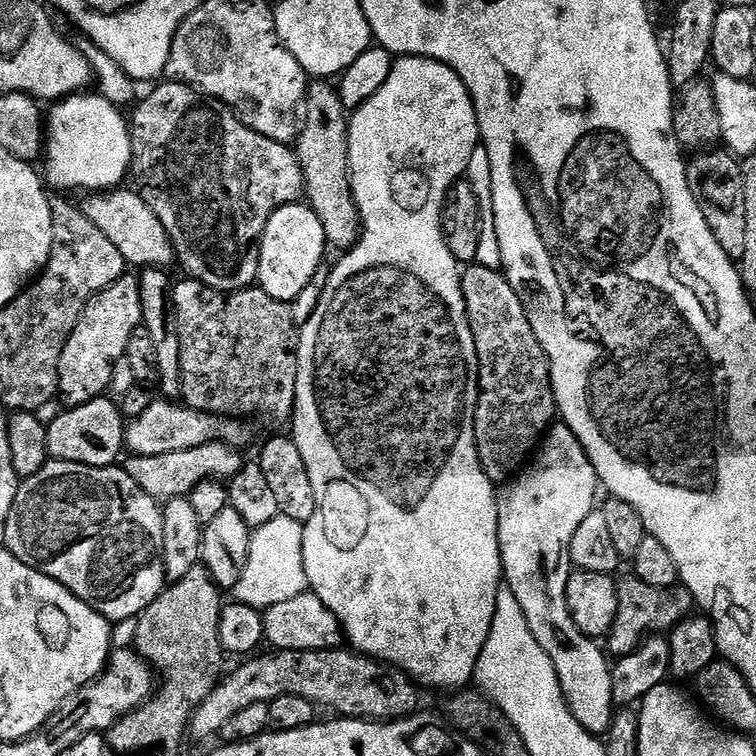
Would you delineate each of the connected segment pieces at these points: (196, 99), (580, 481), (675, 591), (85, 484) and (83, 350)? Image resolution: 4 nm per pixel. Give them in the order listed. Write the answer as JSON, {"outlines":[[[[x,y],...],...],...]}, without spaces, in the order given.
{"outlines":[[[[160,82],[148,97],[141,99],[130,112],[130,131],[132,134],[132,166],[131,175],[136,175],[135,187],[146,204],[154,210],[162,226],[165,227],[166,234],[172,240],[175,259],[178,264],[185,268],[187,275],[191,279],[202,282],[219,292],[240,292],[244,288],[253,287],[260,279],[260,239],[266,230],[266,222],[282,206],[297,203],[305,195],[304,175],[302,166],[298,162],[295,151],[283,139],[271,140],[268,136],[263,136],[260,132],[255,132],[252,128],[247,128],[229,105],[223,104],[221,100],[213,100],[197,92],[194,88],[189,88],[187,84],[179,82]]],[[[556,422],[548,429],[542,447],[535,453],[531,463],[519,475],[507,481],[505,488],[508,489],[501,491],[498,496],[498,538],[506,587],[512,591],[514,598],[518,598],[518,606],[522,606],[522,614],[526,614],[530,634],[534,634],[538,646],[546,650],[558,674],[558,682],[562,686],[564,700],[570,706],[570,714],[574,714],[574,718],[578,718],[578,722],[592,735],[603,737],[612,725],[614,715],[611,694],[613,665],[605,649],[601,645],[600,649],[593,637],[582,634],[582,630],[574,626],[574,618],[570,618],[570,610],[566,606],[566,586],[574,571],[570,542],[578,526],[582,526],[582,521],[597,507],[596,471],[574,430],[570,430],[563,422]]],[[[635,578],[621,579],[619,585],[618,618],[614,618],[614,626],[606,637],[607,651],[613,657],[621,658],[630,655],[644,643],[647,637],[671,633],[672,629],[693,615],[694,601],[688,588],[683,586],[675,588],[650,586]]],[[[49,459],[48,464],[42,466],[42,470],[38,470],[38,474],[21,480],[20,489],[17,490],[14,498],[14,506],[10,510],[10,518],[6,522],[6,534],[2,537],[2,544],[18,559],[26,562],[26,566],[37,568],[42,574],[46,574],[58,581],[59,584],[67,586],[77,598],[89,604],[95,612],[102,614],[110,622],[139,618],[150,606],[150,602],[154,602],[154,598],[158,598],[166,587],[164,555],[162,554],[161,505],[154,498],[150,498],[150,494],[146,494],[146,490],[142,490],[142,486],[138,486],[138,482],[134,482],[134,478],[130,478],[128,471],[120,466],[91,468],[78,462]]],[[[126,274],[90,298],[58,362],[58,396],[68,408],[97,400],[111,389],[114,366],[125,359],[126,342],[130,342],[130,334],[143,323],[139,275]]]]}

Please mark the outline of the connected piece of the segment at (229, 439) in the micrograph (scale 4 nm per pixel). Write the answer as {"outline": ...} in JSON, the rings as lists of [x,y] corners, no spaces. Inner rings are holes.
{"outline":[[[168,398],[153,399],[150,410],[142,418],[131,421],[126,428],[126,448],[133,456],[174,454],[174,450],[194,450],[203,444],[221,443],[241,446],[248,440],[239,419],[218,416],[211,412],[199,412]],[[177,403],[177,404],[176,404]]]}

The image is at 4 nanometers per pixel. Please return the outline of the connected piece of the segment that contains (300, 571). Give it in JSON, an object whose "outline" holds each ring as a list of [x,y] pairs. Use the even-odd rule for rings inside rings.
{"outline":[[[279,515],[274,518],[274,522],[266,522],[266,526],[255,529],[248,547],[246,570],[236,583],[234,599],[263,610],[309,591],[310,578],[302,558],[303,541],[304,525],[294,522],[294,518]]]}

